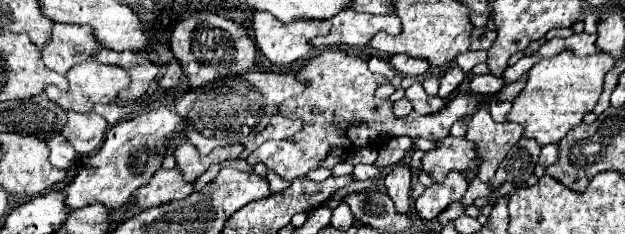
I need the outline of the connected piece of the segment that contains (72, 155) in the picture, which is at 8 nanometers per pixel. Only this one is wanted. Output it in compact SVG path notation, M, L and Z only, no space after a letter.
M54 134L50 138L46 138L46 144L50 148L50 162L58 168L70 168L76 164L78 152L74 152L72 144L62 136L62 134Z

